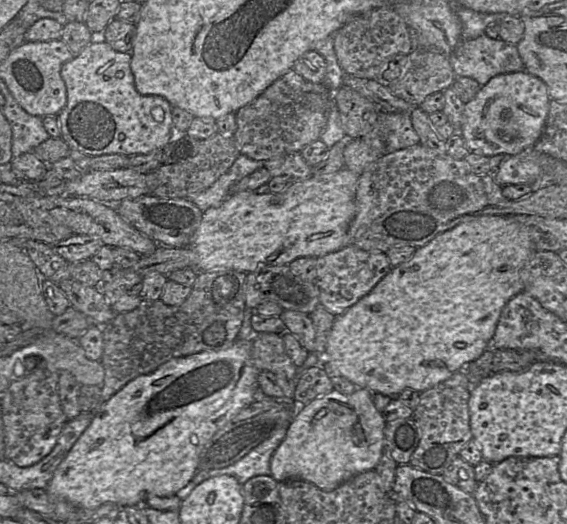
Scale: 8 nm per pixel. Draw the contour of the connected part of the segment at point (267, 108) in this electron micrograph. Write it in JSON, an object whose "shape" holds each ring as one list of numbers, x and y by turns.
{"shape":[[292,68,255,100,235,112,237,129,234,140,239,153,256,161,266,161,300,152,320,138,327,124,333,93,324,83,312,83]]}

